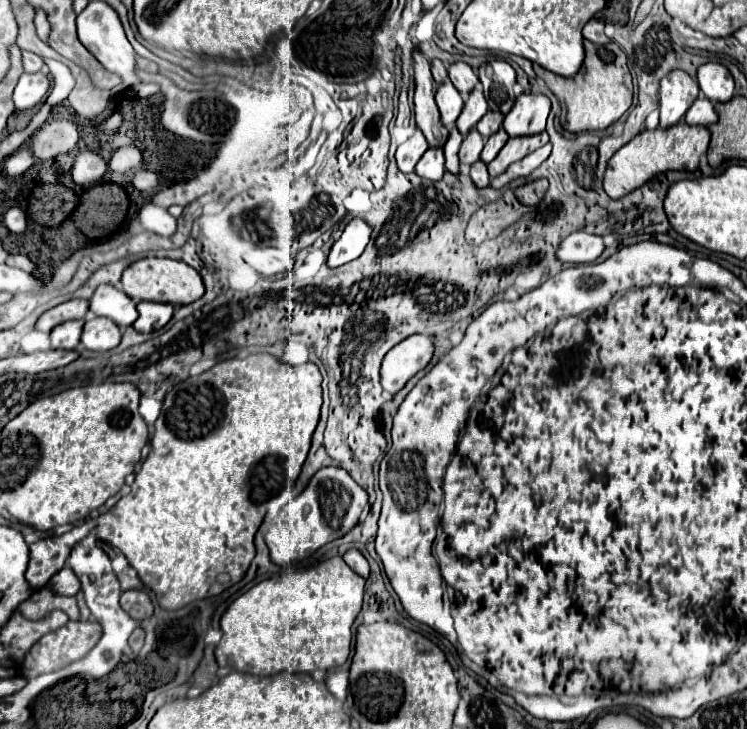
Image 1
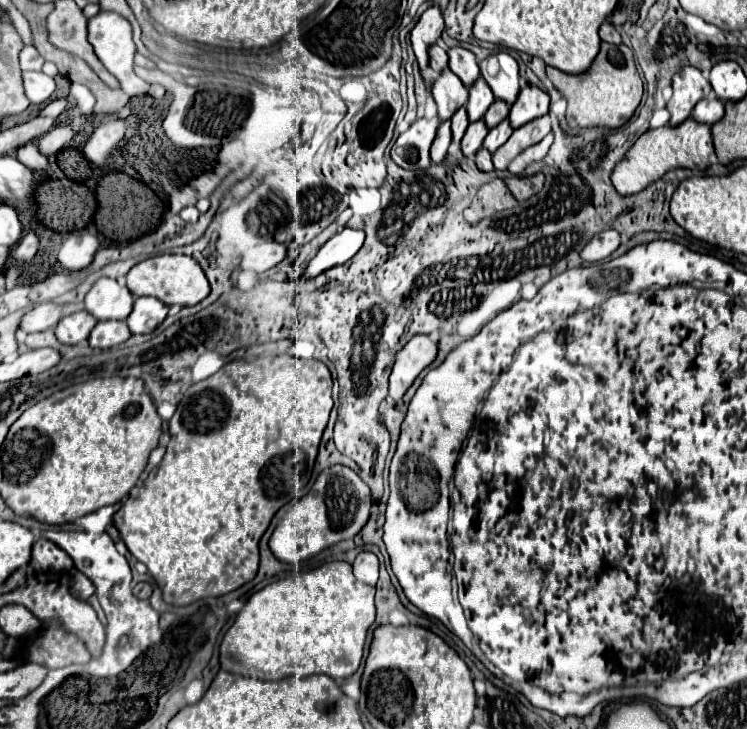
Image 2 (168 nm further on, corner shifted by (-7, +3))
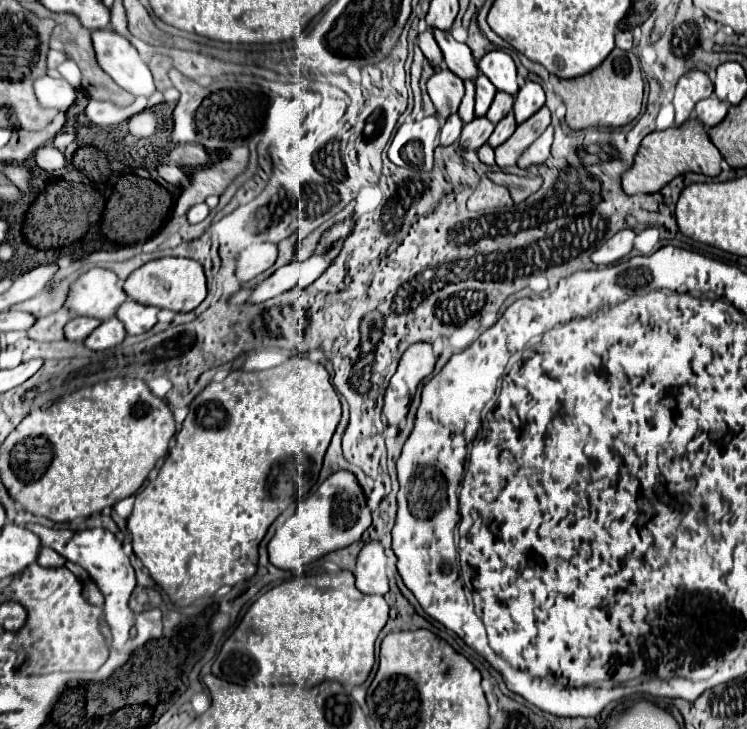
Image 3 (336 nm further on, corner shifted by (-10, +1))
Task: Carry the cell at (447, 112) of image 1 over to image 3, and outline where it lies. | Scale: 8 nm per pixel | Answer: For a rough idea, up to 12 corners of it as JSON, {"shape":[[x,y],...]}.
{"shape":[[441,66],[427,90],[441,120],[457,112],[463,80]]}

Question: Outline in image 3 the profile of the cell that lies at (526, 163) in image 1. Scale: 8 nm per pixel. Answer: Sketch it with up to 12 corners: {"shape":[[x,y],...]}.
{"shape":[[549,126],[517,160],[519,168],[543,164],[553,144]]}

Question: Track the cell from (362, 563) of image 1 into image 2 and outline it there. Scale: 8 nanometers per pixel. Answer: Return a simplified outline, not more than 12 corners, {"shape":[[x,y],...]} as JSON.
{"shape":[[360,552],[354,560],[358,582],[376,586],[378,558]]}

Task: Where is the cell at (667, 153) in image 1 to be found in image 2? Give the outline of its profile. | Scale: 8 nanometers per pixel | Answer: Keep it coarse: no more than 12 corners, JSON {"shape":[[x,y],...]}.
{"shape":[[708,124],[646,130],[612,172],[638,194],[674,168],[710,166]]}

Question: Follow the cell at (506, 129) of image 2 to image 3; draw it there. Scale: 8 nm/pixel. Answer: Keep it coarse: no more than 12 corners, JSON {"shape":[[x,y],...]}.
{"shape":[[507,114],[489,138],[489,146],[497,148],[507,142],[515,128],[515,116]]}

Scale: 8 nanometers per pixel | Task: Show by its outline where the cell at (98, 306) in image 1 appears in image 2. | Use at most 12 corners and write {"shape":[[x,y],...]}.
{"shape":[[102,276],[84,298],[98,320],[126,320],[134,296]]}

